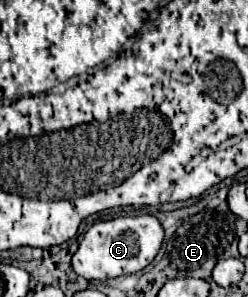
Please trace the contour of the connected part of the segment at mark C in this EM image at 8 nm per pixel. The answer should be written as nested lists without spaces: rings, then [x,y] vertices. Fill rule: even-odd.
[[[155,215],[117,217],[113,221],[99,221],[89,227],[77,253],[73,255],[73,269],[89,281],[105,281],[109,277],[133,275],[145,269],[161,249],[165,229]]]

